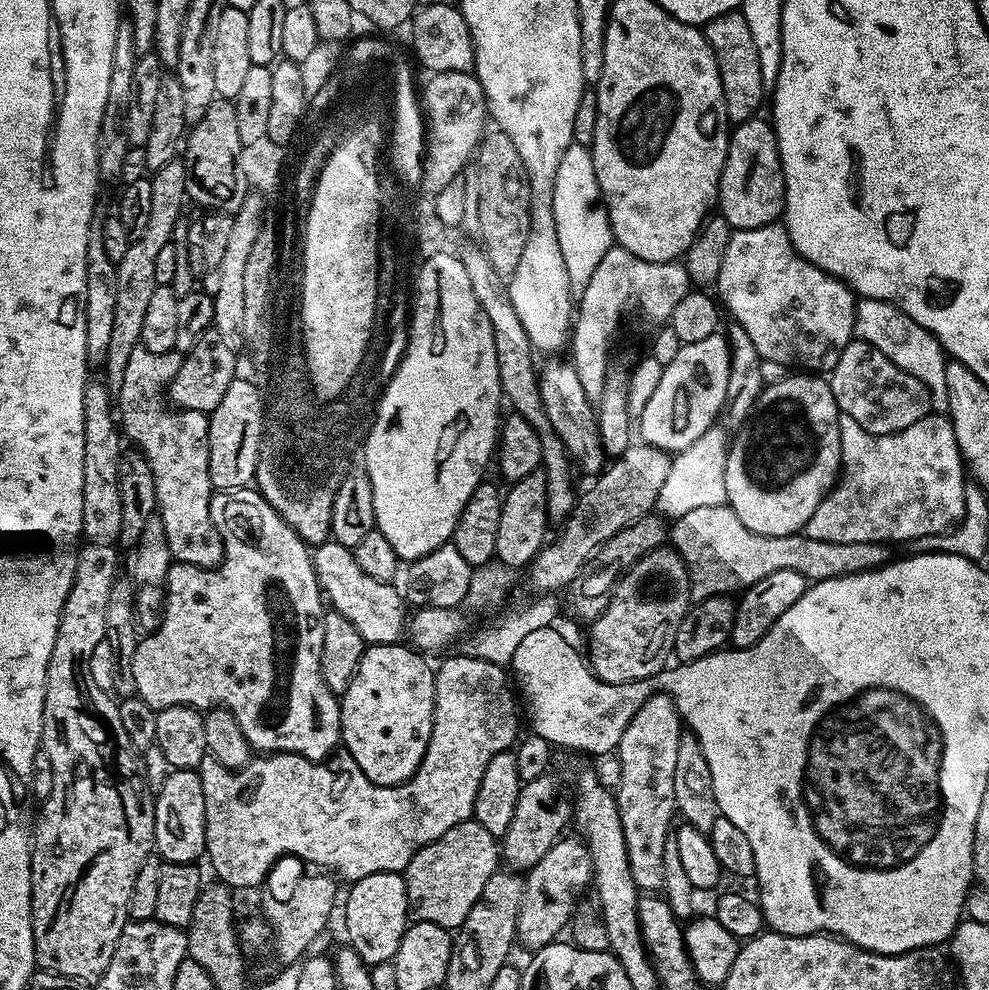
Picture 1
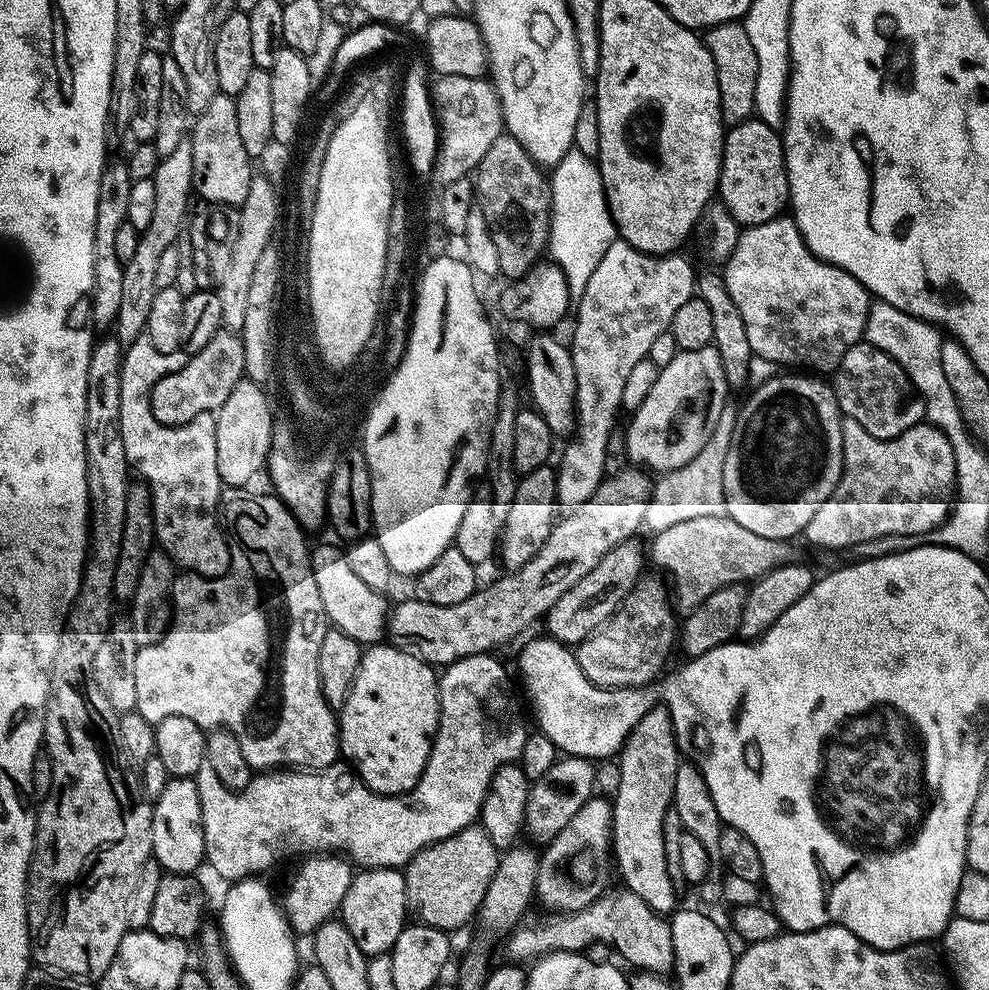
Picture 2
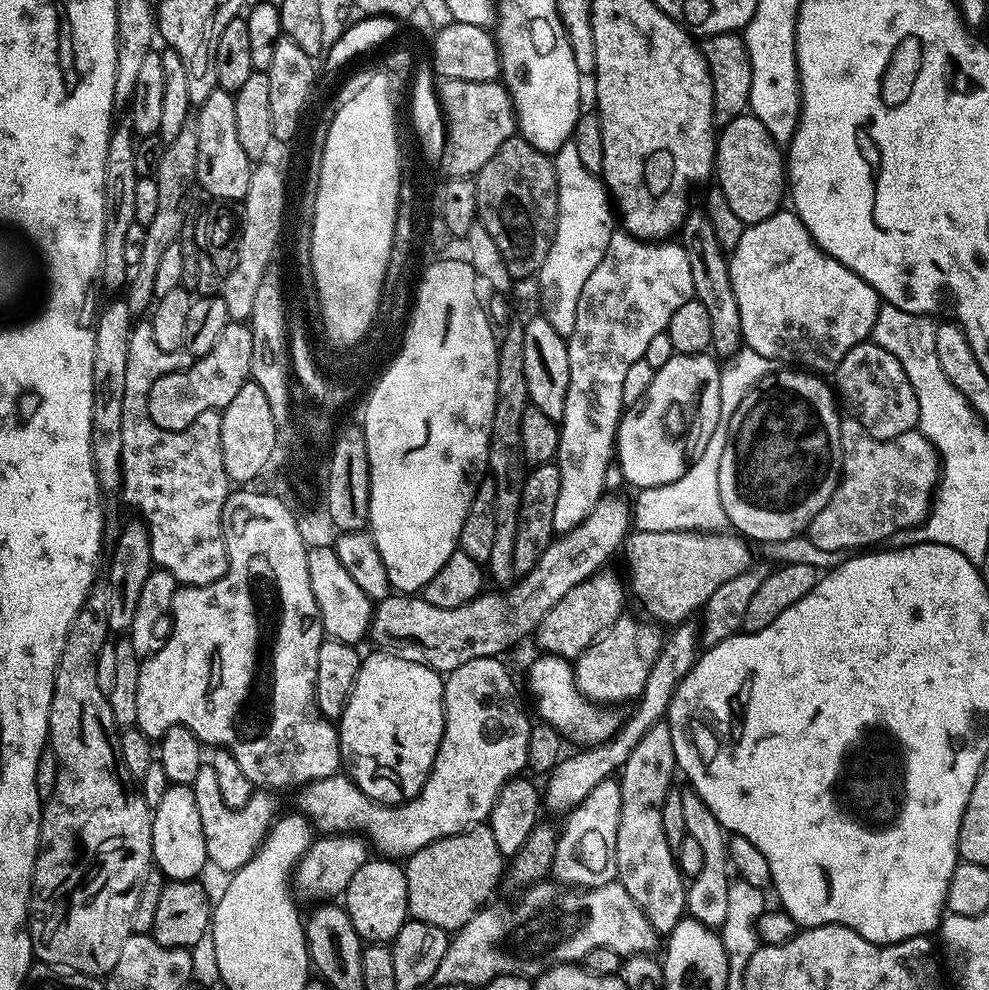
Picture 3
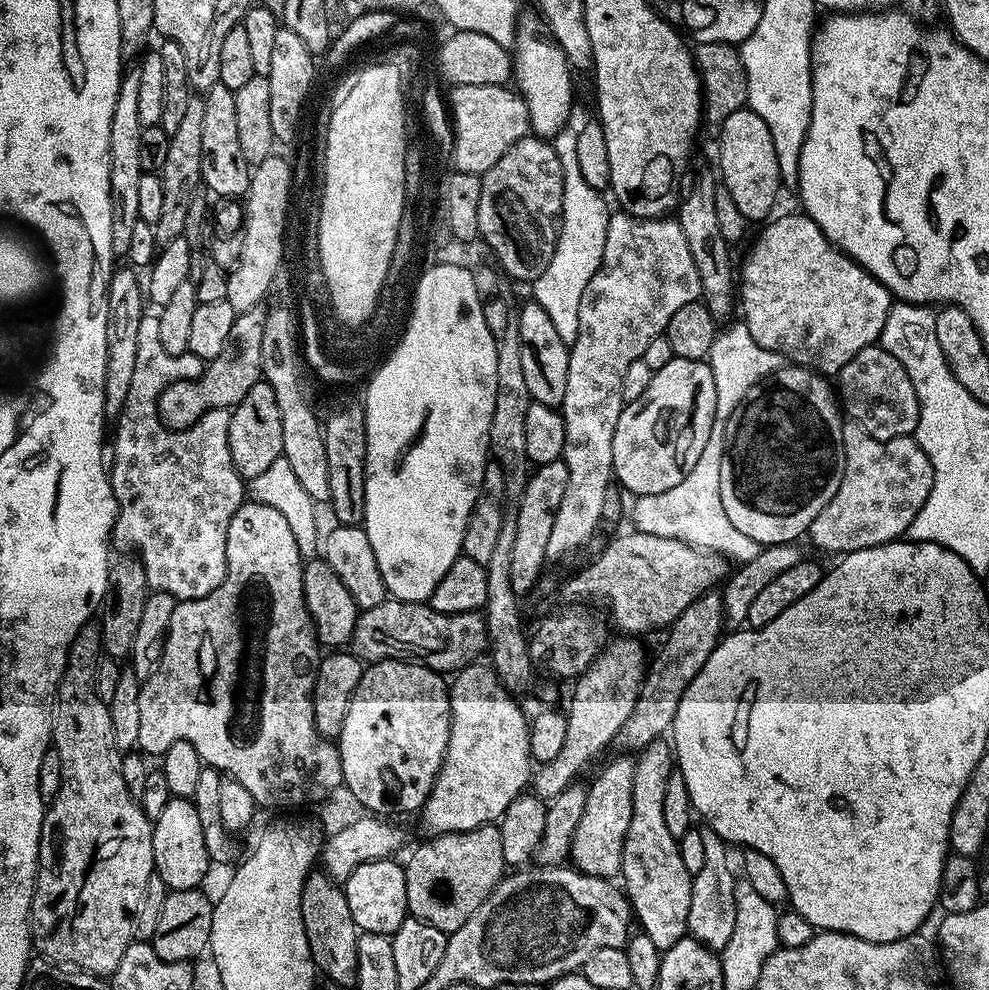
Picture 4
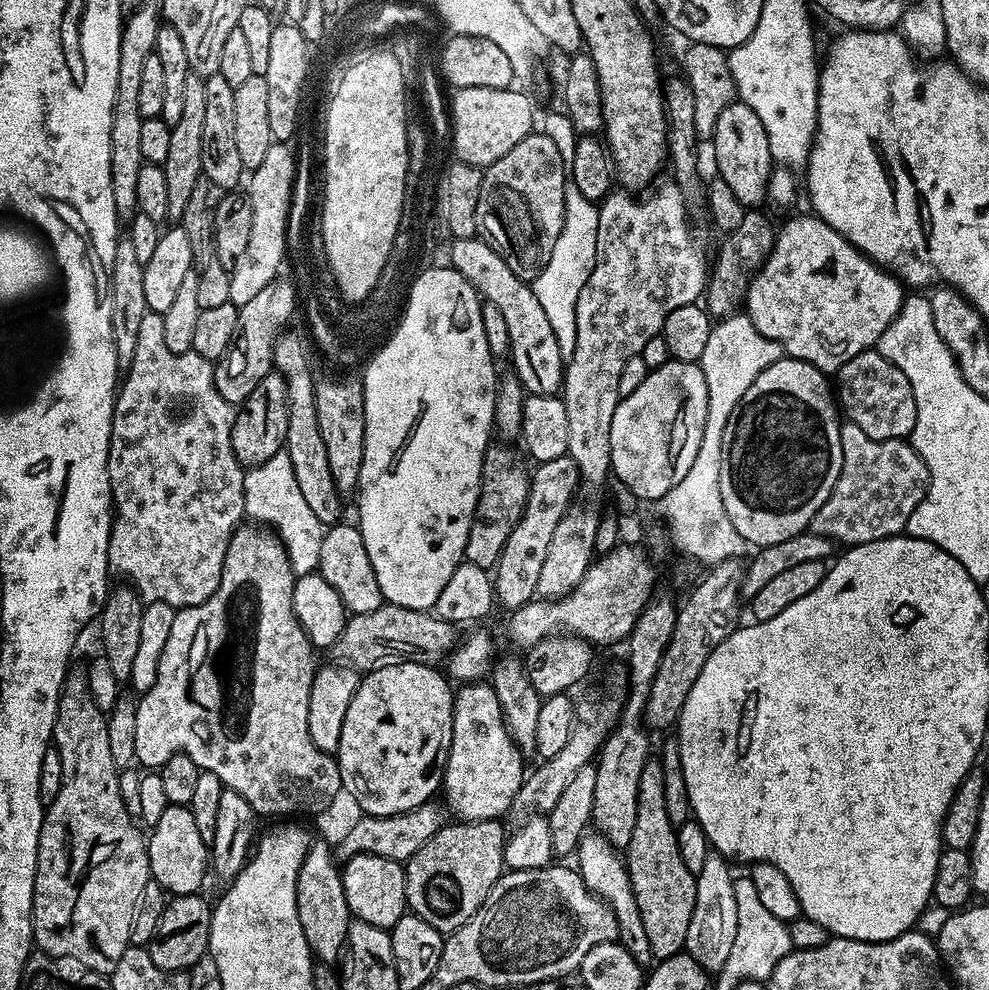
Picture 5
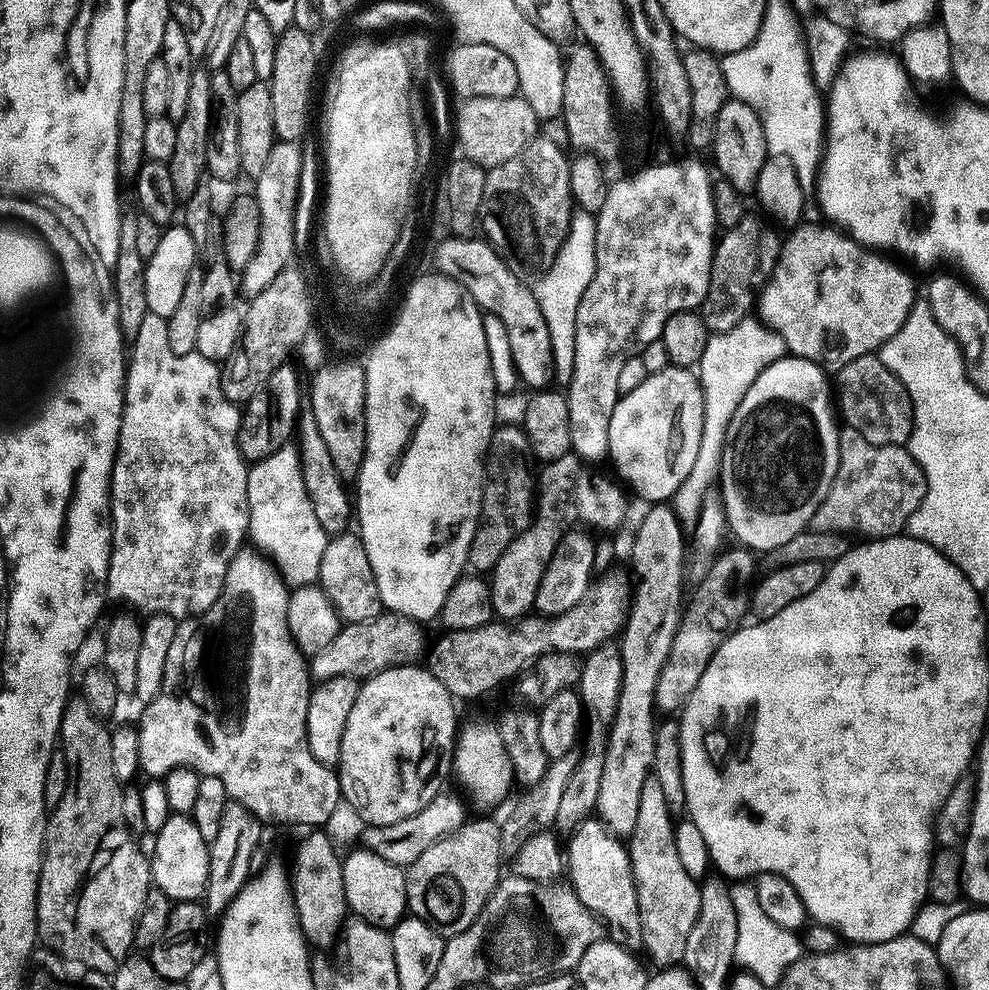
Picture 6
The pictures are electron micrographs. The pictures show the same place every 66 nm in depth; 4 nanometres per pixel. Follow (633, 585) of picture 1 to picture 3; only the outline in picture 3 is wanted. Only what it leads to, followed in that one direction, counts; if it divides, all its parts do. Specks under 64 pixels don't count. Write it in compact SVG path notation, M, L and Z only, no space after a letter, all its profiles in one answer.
M625 614L614 622L614 626L607 628L585 652L574 661L575 679L577 690L589 700L595 701L600 706L621 706L629 700L635 701L644 693L646 678L650 678L650 670L664 645L665 633L659 623L651 619L635 620L631 614Z

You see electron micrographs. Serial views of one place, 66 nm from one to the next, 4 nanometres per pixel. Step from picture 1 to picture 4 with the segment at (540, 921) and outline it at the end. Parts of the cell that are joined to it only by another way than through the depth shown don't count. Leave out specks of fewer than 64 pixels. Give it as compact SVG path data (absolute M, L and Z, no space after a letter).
M616 754L612 761L587 785L586 810L572 839L571 863L587 876L616 878L620 876L622 850L626 830L630 830L630 814L634 800L635 759L628 754Z

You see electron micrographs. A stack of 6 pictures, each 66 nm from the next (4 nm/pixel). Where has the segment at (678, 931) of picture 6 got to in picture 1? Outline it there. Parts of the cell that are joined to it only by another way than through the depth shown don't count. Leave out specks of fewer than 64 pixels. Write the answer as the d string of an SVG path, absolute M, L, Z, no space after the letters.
M660 690L644 702L638 714L630 719L618 747L620 789L617 787L614 792L616 809L622 820L630 874L637 889L644 894L659 893L664 887L662 854L673 827L672 816L677 815L674 769L678 762L681 735L682 721L678 710L667 691Z

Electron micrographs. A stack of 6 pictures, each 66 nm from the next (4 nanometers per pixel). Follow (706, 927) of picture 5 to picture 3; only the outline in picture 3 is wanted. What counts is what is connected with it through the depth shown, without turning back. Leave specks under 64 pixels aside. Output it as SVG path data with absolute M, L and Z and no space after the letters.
M684 790L680 792L682 798L682 811L686 822L686 830L698 846L702 846L702 870L691 877L687 885L688 890L688 907L687 915L691 919L702 922L713 930L718 930L726 922L726 909L729 908L728 891L730 890L730 863L728 856L729 833L724 831L724 827L710 814L710 806L702 802L702 798L697 792Z

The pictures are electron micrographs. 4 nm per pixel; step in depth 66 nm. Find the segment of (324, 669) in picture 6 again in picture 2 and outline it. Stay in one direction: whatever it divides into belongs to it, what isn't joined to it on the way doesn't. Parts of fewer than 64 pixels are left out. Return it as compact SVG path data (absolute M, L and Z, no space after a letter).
M626 466L617 476L608 476L582 502L577 508L571 509L567 514L561 515L553 524L550 530L550 538L542 542L542 550L526 562L526 566L509 571L508 576L501 580L496 580L493 584L477 587L466 602L454 602L454 606L434 606L430 602L422 602L415 598L404 600L400 605L391 609L388 617L388 627L386 629L387 639L396 648L406 650L406 654L414 654L414 658L422 658L427 664L433 666L447 666L455 660L461 660L467 656L483 656L491 653L492 648L500 648L503 644L508 644L519 632L524 632L535 620L543 621L548 612L574 586L574 582L579 582L598 562L602 562L605 554L610 554L614 546L622 542L633 539L637 535L636 531L645 527L644 514L648 497L652 494L653 481L648 480L649 473L636 466Z

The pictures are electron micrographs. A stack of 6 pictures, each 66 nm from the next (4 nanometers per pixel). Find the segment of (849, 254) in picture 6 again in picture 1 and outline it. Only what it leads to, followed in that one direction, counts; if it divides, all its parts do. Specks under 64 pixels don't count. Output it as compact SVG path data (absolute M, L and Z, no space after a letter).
M783 223L733 231L714 288L715 291L720 291L718 300L726 309L727 315L729 312L731 319L740 324L754 342L760 359L768 360L774 366L785 364L788 370L803 370L808 374L831 373L838 358L842 358L844 347L854 339L858 299L856 293L838 277L829 276L799 256Z

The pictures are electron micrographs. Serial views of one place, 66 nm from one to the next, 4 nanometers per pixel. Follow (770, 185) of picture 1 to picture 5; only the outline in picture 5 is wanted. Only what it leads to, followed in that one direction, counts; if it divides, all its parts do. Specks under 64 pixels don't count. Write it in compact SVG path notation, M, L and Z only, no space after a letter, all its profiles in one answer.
M742 102L726 106L726 110L722 110L722 115L718 118L710 147L716 155L719 179L724 180L730 190L734 190L738 202L742 202L745 209L759 209L760 203L769 199L768 177L774 169L774 161L770 154L770 138L766 134L766 126L762 126L758 114L754 114L754 110L750 110L750 106Z

